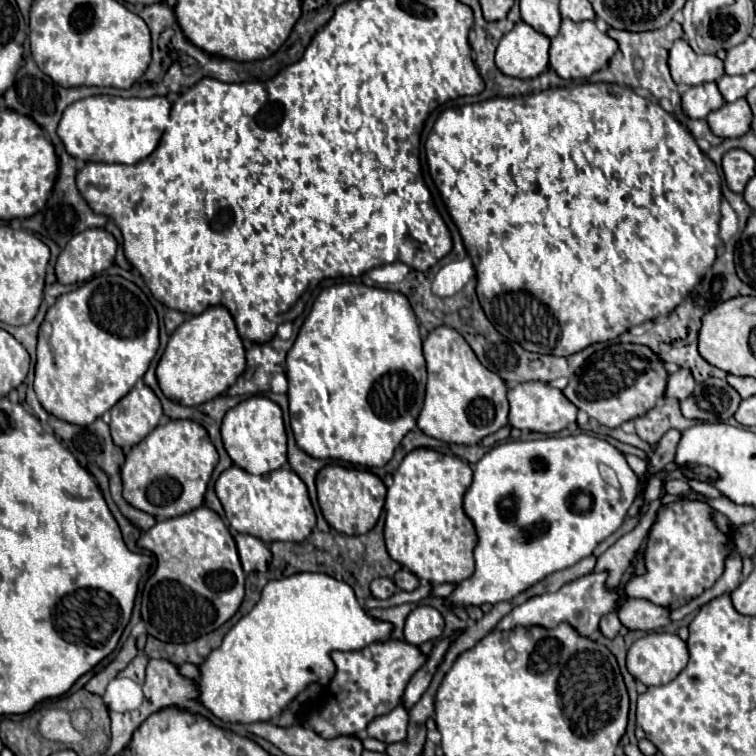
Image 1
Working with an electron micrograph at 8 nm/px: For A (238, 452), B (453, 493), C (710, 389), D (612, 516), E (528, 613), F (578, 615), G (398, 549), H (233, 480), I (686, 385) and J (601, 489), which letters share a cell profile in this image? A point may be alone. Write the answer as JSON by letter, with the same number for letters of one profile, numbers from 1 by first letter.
{"A":1,"B":2,"C":3,"D":4,"E":5,"F":5,"G":2,"H":6,"I":7,"J":4}

